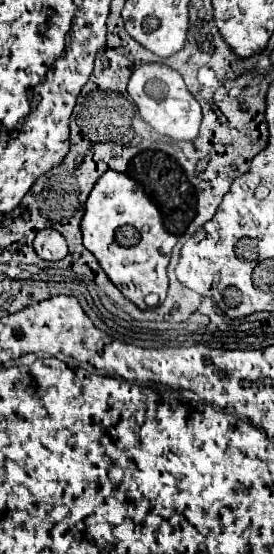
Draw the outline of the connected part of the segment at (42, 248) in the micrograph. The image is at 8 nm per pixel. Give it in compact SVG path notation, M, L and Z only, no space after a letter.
M52 227L38 231L32 245L34 245L34 251L38 253L38 257L44 261L60 261L68 255L66 239Z

